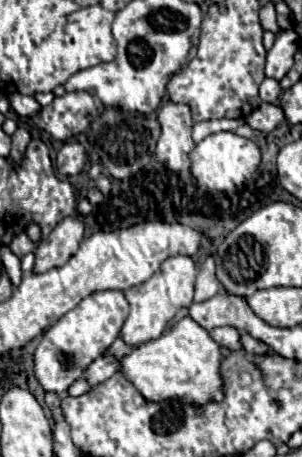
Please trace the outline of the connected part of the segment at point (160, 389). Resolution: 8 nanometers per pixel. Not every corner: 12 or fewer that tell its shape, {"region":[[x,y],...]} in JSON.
{"region":[[186,316],[120,372],[146,400],[224,398],[220,346]]}

